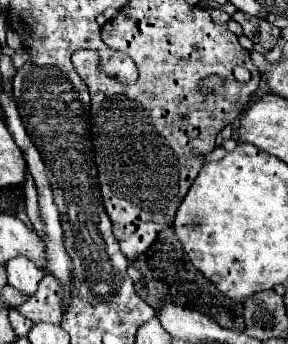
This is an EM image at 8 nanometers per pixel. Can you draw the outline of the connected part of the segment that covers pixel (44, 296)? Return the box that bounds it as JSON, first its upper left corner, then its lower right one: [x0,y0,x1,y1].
[19,274,63,324]

